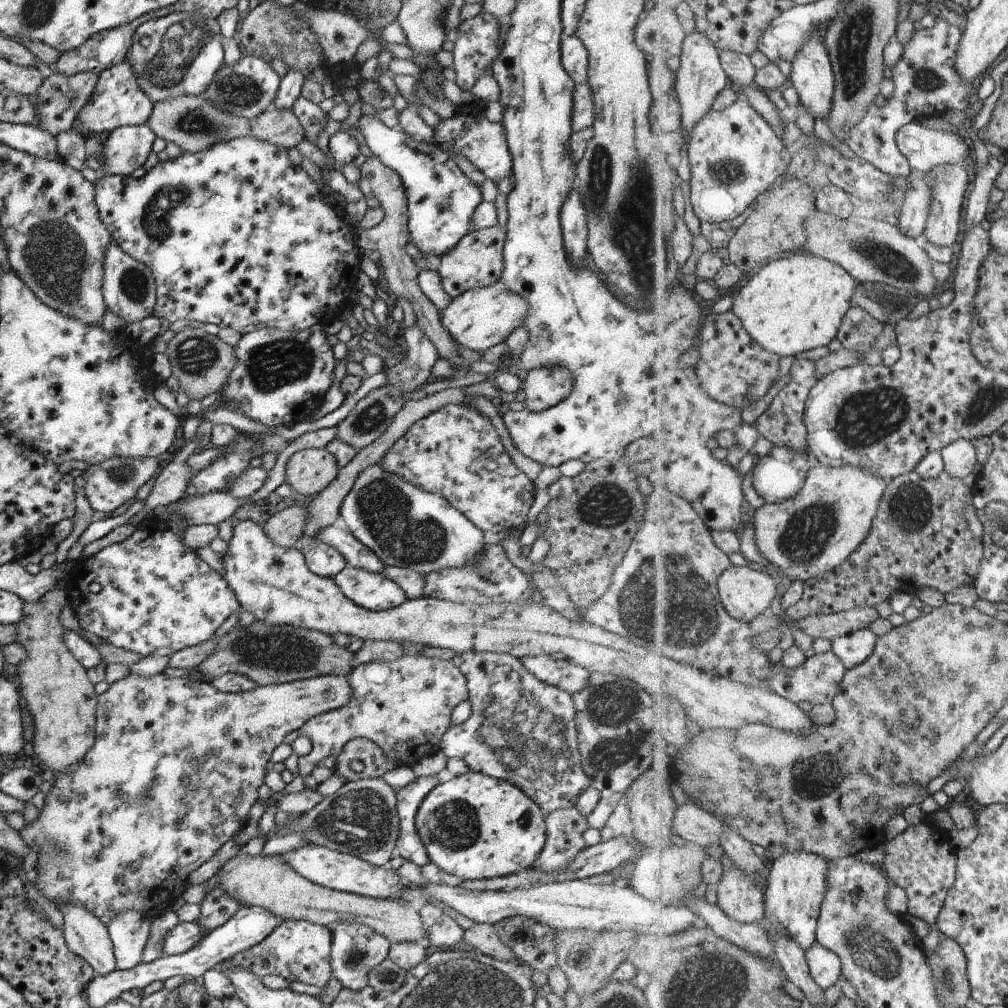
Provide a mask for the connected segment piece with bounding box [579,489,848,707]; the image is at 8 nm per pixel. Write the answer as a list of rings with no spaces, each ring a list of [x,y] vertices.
[[[646,489],[644,508],[642,525],[623,554],[623,559],[613,568],[607,591],[597,602],[579,610],[583,621],[621,636],[631,644],[643,644],[647,652],[656,656],[666,656],[667,652],[671,652],[675,660],[696,667],[702,673],[721,675],[722,678],[752,686],[766,685],[794,703],[809,702],[815,707],[832,704],[848,672],[843,660],[830,651],[814,654],[793,670],[785,668],[781,661],[771,664],[771,656],[755,648],[749,624],[731,617],[722,604],[719,578],[732,566],[732,558],[729,560],[729,556],[715,545],[713,532],[694,506],[669,490]]]

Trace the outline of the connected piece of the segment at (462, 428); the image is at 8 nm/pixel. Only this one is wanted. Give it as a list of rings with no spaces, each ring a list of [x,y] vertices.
[[[467,403],[447,404],[416,422],[383,454],[379,466],[401,476],[425,492],[438,493],[481,532],[503,533],[521,527],[534,499],[534,484],[516,467],[501,445],[497,432]]]

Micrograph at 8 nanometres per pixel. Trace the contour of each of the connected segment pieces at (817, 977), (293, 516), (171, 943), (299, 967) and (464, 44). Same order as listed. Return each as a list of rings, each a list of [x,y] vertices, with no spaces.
[[[818,941],[805,951],[810,976],[825,991],[839,982],[842,974],[842,961],[835,952],[828,950]]]
[[[307,505],[290,506],[272,515],[263,527],[267,537],[273,544],[282,548],[290,548],[303,534],[303,526],[307,520]]]
[[[195,921],[192,922],[178,922],[173,928],[167,930],[162,942],[163,955],[175,955],[187,952],[189,948],[193,948],[204,934],[203,928],[199,928]]]
[[[288,919],[277,924],[273,931],[258,944],[235,954],[231,959],[218,963],[214,970],[225,975],[227,970],[237,966],[237,968],[243,968],[247,972],[253,972],[260,980],[263,980],[265,975],[275,975],[284,978],[288,983],[301,982],[322,988],[327,984],[331,973],[330,947],[331,932],[329,927],[302,919]]]
[[[480,11],[473,18],[468,18],[458,24],[456,30],[456,39],[453,42],[452,64],[448,74],[453,78],[453,82],[461,92],[466,92],[472,88],[476,80],[482,75],[487,75],[492,62],[499,54],[498,27],[499,19],[491,14]]]

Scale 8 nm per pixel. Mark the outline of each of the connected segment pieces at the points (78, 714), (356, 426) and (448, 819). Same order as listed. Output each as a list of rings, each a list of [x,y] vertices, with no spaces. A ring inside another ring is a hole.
[[[64,589],[48,590],[33,604],[24,602],[21,610],[21,620],[16,623],[15,635],[17,643],[23,646],[27,652],[25,660],[17,664],[17,676],[19,677],[18,692],[23,700],[31,718],[33,718],[33,752],[34,757],[39,759],[47,767],[47,775],[54,777],[67,772],[71,766],[77,766],[83,756],[91,749],[94,742],[95,725],[95,706],[96,694],[94,685],[89,682],[87,672],[81,667],[81,664],[71,656],[69,650],[63,646],[61,636],[66,630],[59,624],[59,612],[63,606],[68,604],[68,596]]]
[[[417,322],[413,326],[401,330],[399,342],[406,348],[405,357],[399,364],[393,364],[384,373],[385,384],[379,386],[379,388],[373,388],[366,396],[363,396],[353,406],[347,417],[334,426],[334,438],[343,440],[345,444],[349,444],[352,448],[359,450],[359,448],[363,449],[367,447],[367,444],[371,444],[381,432],[387,429],[393,416],[401,410],[401,406],[406,402],[401,396],[405,392],[413,392],[417,386],[421,386],[421,384],[432,379],[431,368],[438,359],[438,353],[433,344],[427,340],[427,336],[419,330]]]
[[[474,771],[427,792],[413,821],[428,860],[439,870],[463,880],[505,877],[526,870],[545,843],[540,808],[505,780]]]

